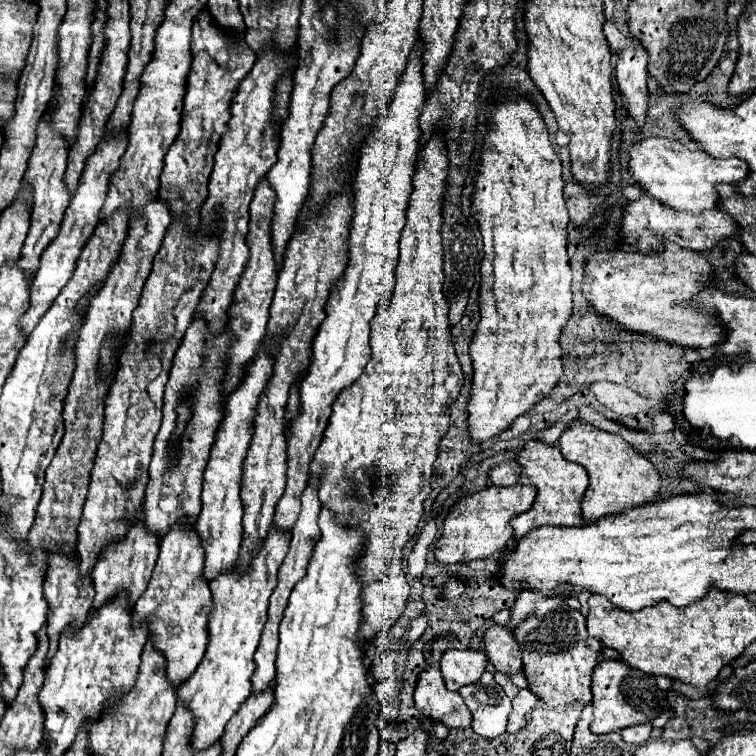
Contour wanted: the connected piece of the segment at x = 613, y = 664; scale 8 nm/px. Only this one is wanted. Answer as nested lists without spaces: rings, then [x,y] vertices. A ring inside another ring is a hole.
[[[601,660],[597,668],[593,670],[593,708],[595,708],[595,720],[591,724],[593,734],[609,734],[619,732],[633,724],[651,722],[659,716],[665,704],[665,692],[655,684],[653,676],[627,666],[621,660]]]

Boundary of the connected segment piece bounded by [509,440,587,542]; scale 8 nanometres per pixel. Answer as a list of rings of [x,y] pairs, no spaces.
[[[535,440],[527,442],[517,452],[517,462],[521,462],[521,466],[523,466],[523,474],[521,474],[519,482],[535,486],[537,498],[529,512],[523,512],[509,522],[513,526],[515,542],[519,542],[531,530],[541,528],[541,526],[583,526],[583,524],[587,524],[581,514],[581,498],[587,490],[587,472],[583,466],[565,460],[557,446],[547,446],[543,442],[535,442]]]

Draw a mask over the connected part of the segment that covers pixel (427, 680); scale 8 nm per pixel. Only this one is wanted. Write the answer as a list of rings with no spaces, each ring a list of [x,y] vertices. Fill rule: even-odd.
[[[435,668],[421,672],[415,688],[415,706],[423,716],[441,722],[447,728],[465,730],[471,726],[471,712],[461,694],[449,692],[443,684],[441,672]]]

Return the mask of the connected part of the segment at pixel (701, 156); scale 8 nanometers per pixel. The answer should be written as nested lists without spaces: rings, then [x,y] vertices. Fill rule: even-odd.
[[[643,138],[641,142],[637,142],[631,150],[629,170],[637,184],[653,198],[675,210],[685,210],[691,214],[701,214],[705,210],[719,208],[717,184],[737,184],[749,176],[749,166],[743,160],[713,158],[699,148],[669,138]]]

